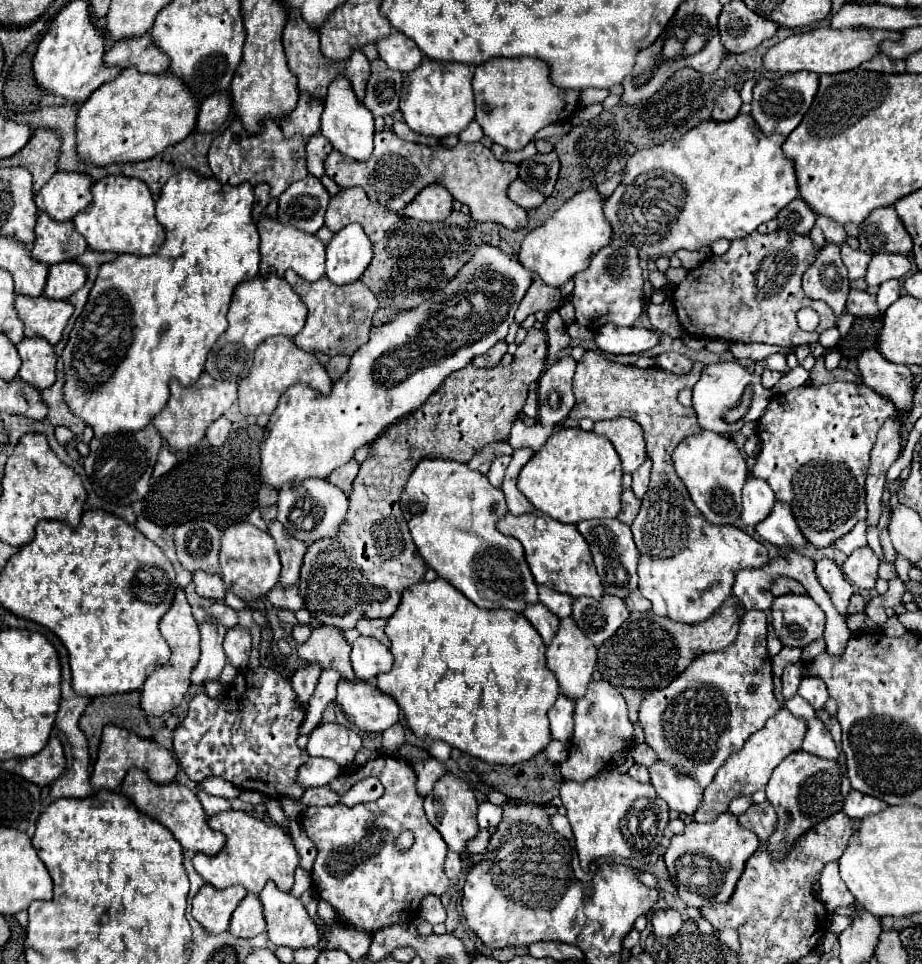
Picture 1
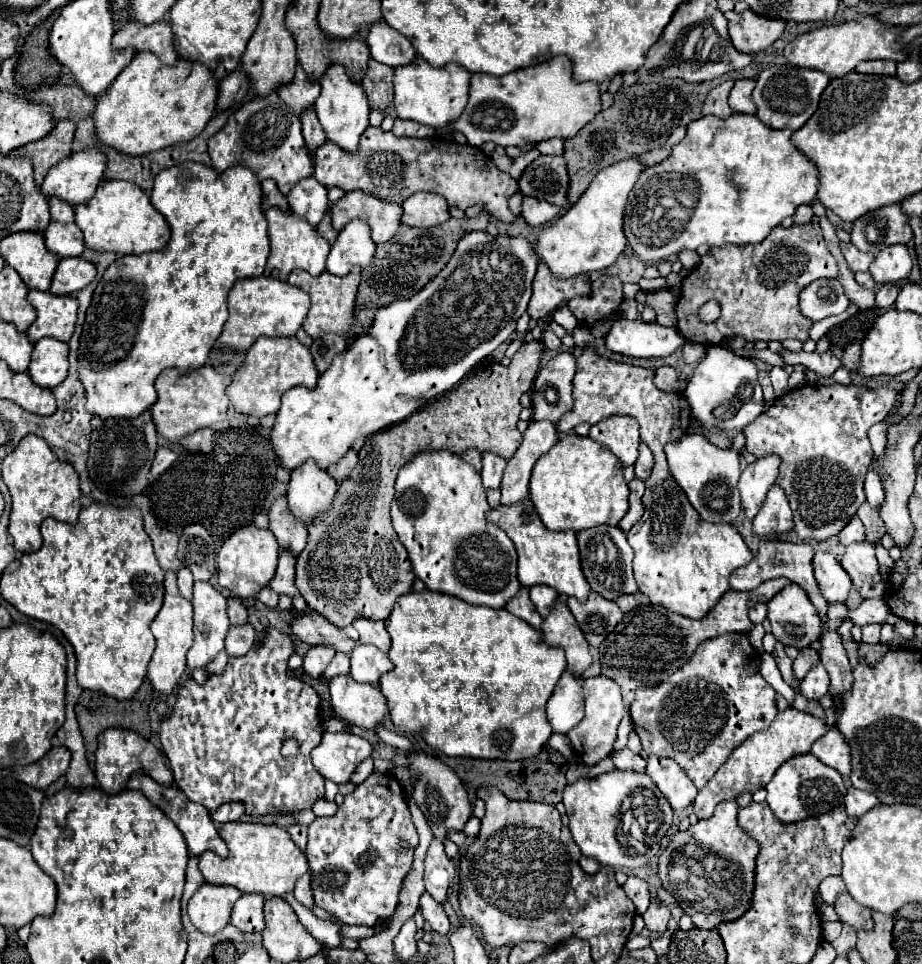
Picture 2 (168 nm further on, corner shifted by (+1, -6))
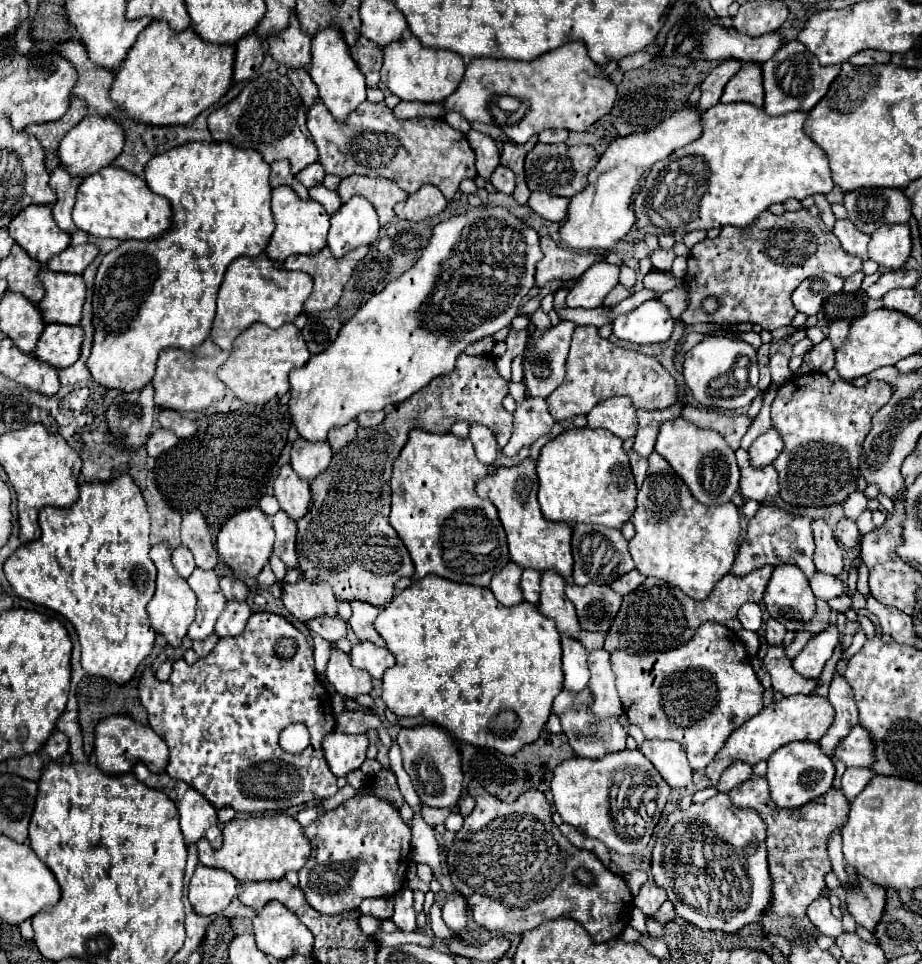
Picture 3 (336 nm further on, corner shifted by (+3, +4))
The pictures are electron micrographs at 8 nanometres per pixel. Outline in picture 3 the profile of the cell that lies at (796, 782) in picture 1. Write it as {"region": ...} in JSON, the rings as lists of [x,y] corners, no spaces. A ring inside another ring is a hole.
{"region":[[[792,742],[778,748],[768,758],[768,774],[766,780],[770,784],[772,800],[782,808],[800,808],[814,798],[826,794],[832,788],[836,776],[834,762],[822,752],[818,744],[812,742]]]}

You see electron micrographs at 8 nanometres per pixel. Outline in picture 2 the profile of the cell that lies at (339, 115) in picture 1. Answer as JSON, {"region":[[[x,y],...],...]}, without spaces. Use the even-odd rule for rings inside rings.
{"region":[[[330,64],[328,70],[322,74],[320,78],[320,96],[314,102],[318,120],[326,132],[326,138],[336,142],[340,148],[344,148],[346,152],[356,152],[358,150],[358,142],[362,132],[368,128],[368,100],[366,100],[366,92],[360,84],[354,84],[348,74],[344,72],[342,64]]]}

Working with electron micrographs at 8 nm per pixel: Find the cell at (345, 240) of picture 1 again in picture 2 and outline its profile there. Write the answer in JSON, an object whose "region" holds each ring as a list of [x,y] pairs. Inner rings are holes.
{"region":[[[350,220],[340,230],[326,262],[326,270],[334,276],[346,276],[354,266],[366,268],[374,258],[376,244],[370,236],[370,226],[362,220]]]}

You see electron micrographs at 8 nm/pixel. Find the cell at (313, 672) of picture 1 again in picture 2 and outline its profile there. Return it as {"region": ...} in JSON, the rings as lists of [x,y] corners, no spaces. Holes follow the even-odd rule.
{"region":[[[320,644],[318,648],[310,648],[308,650],[308,654],[304,656],[304,670],[312,676],[312,678],[318,678],[324,670],[326,670],[326,666],[330,664],[330,660],[334,658],[334,648],[330,648],[330,646],[324,646],[324,644]]]}

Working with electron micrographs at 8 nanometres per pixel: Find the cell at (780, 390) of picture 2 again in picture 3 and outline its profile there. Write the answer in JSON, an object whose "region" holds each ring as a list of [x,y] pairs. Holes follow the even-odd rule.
{"region":[[[774,354],[770,356],[770,374],[772,374],[772,382],[776,386],[782,386],[784,382],[788,382],[794,374],[788,368],[788,358],[784,354]]]}

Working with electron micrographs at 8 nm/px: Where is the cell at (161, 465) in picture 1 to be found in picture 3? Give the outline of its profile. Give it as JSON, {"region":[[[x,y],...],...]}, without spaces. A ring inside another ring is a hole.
{"region":[[[160,428],[160,430],[156,430],[156,432],[148,438],[148,442],[146,442],[146,452],[148,452],[148,456],[158,458],[162,452],[170,450],[172,446],[176,446],[176,442],[178,442],[178,438],[176,438],[172,432]]]}

